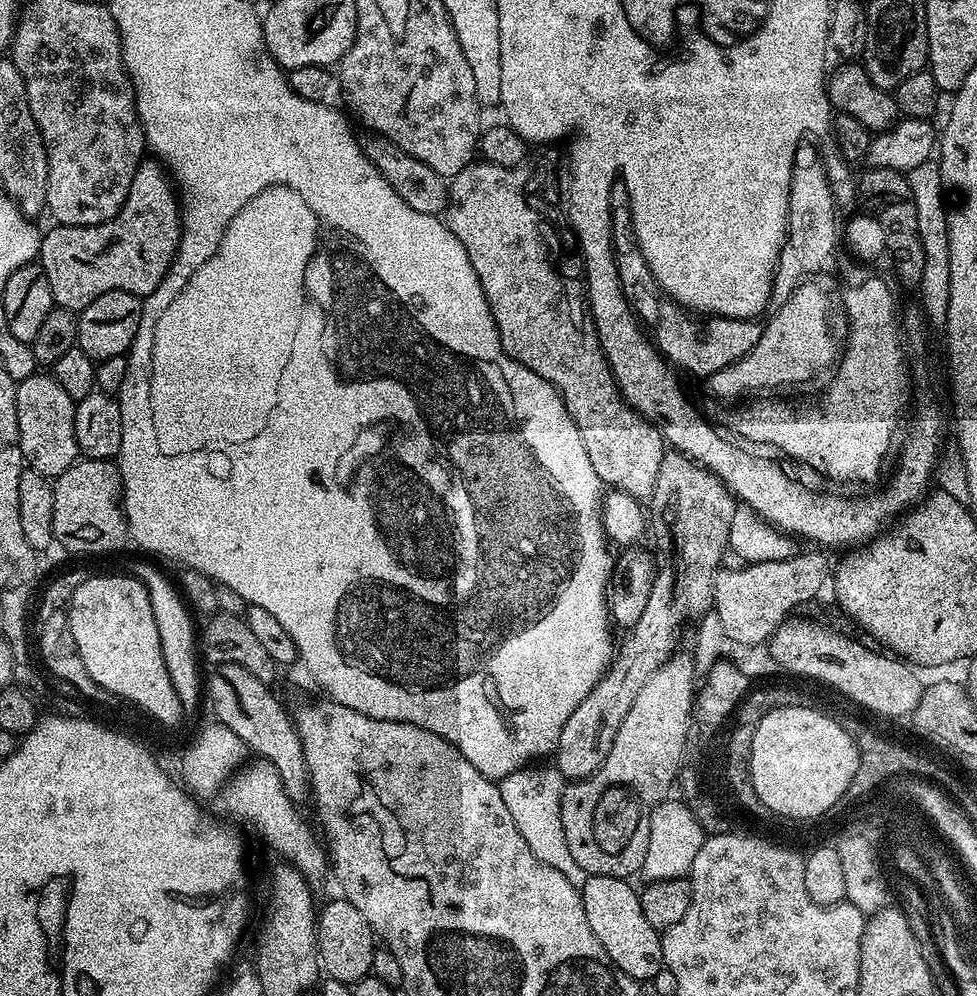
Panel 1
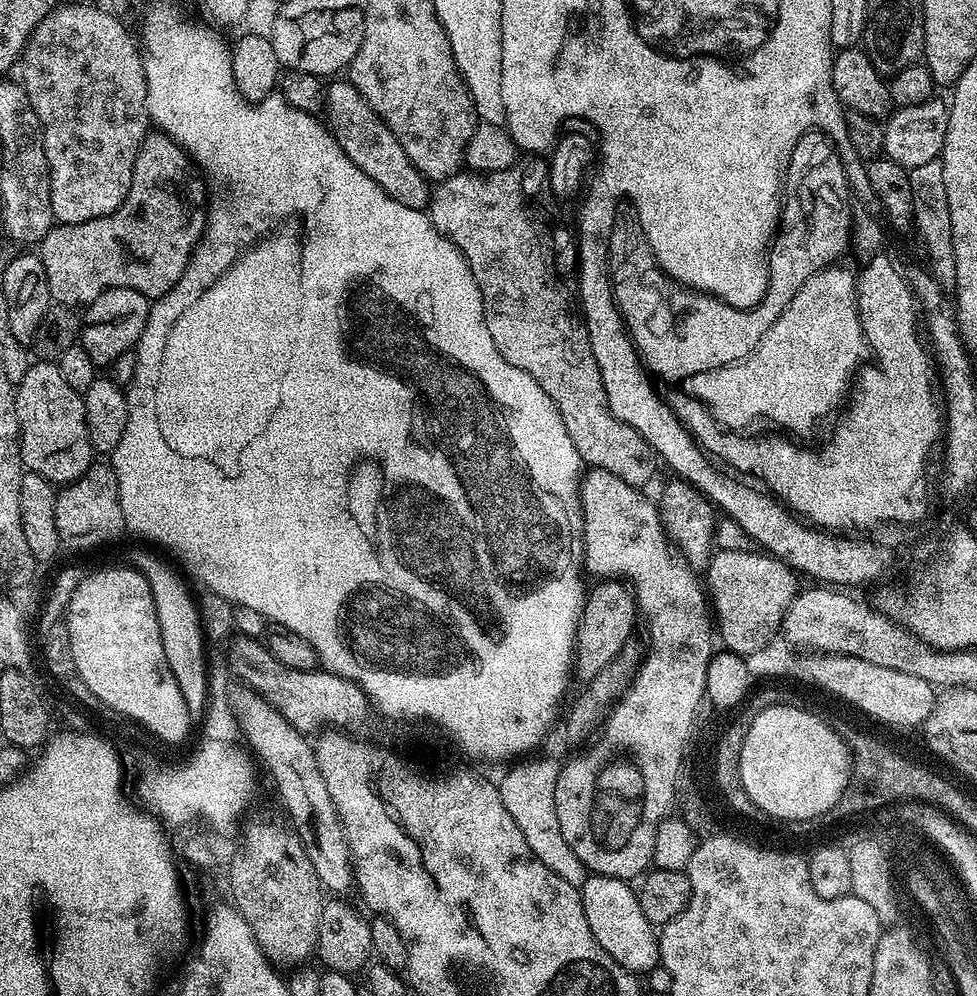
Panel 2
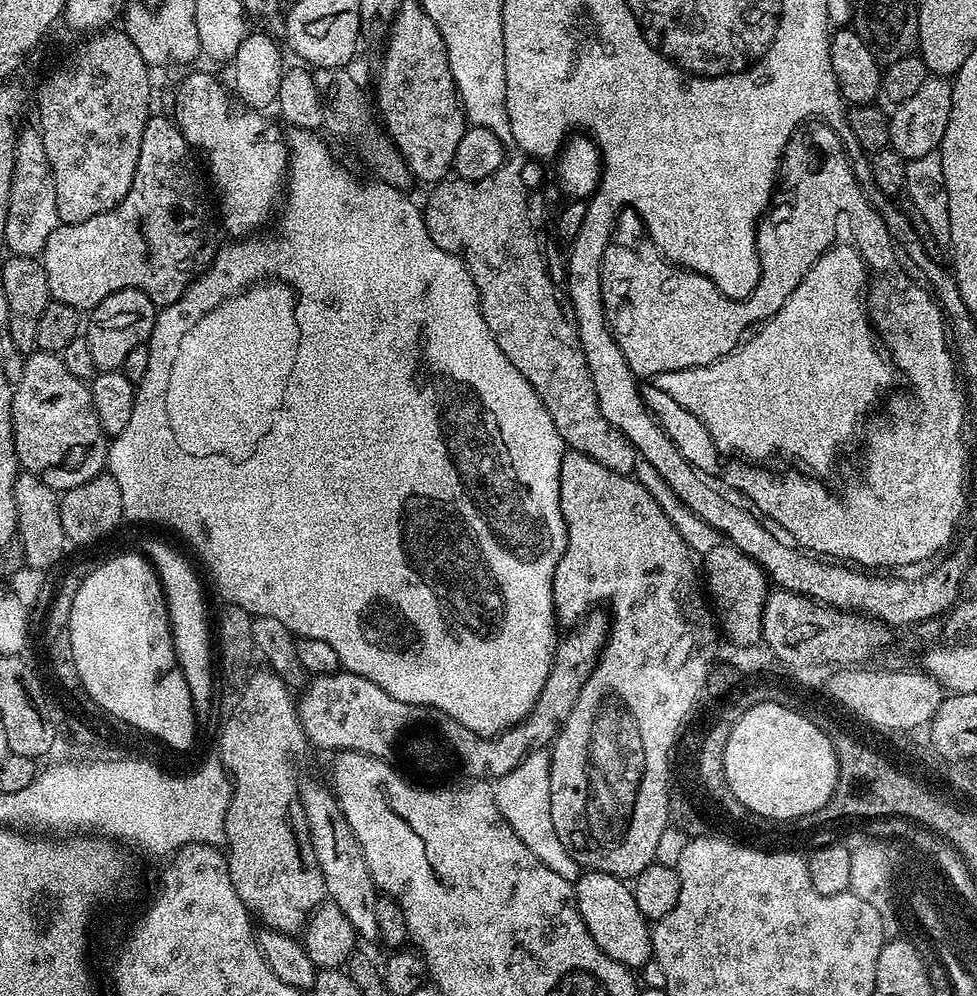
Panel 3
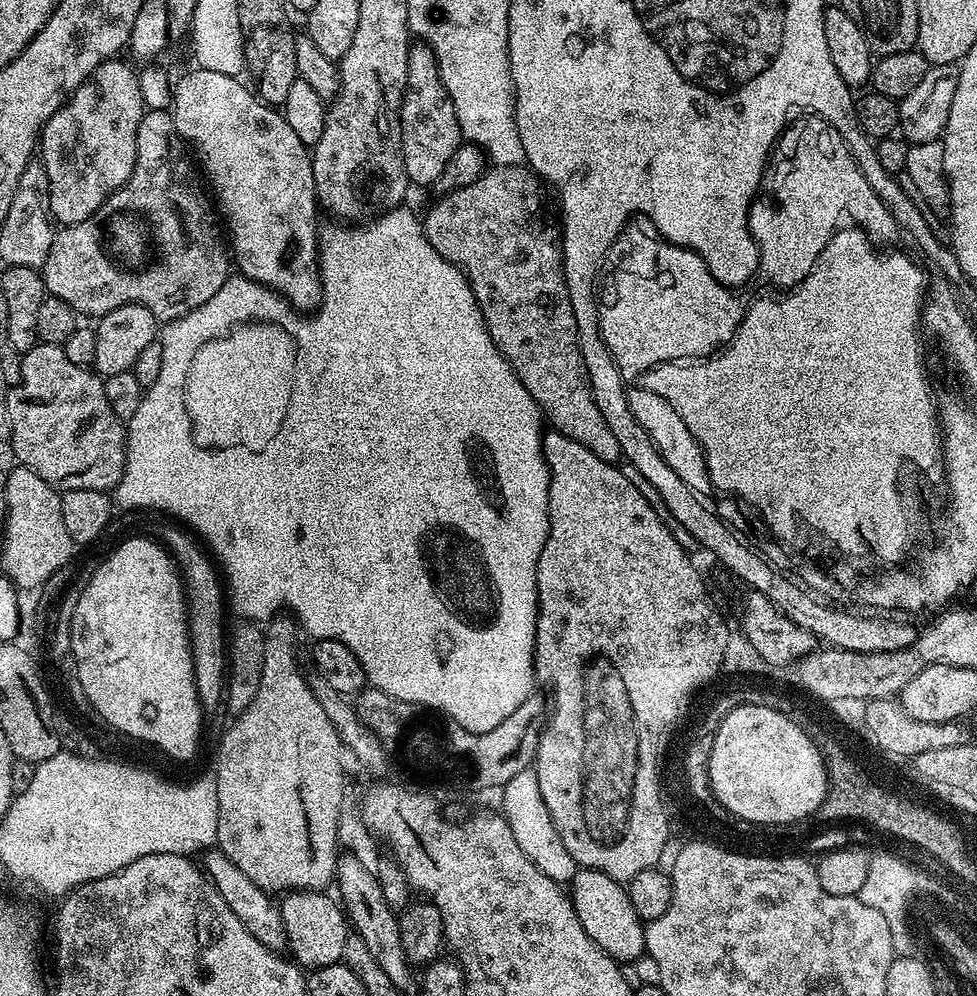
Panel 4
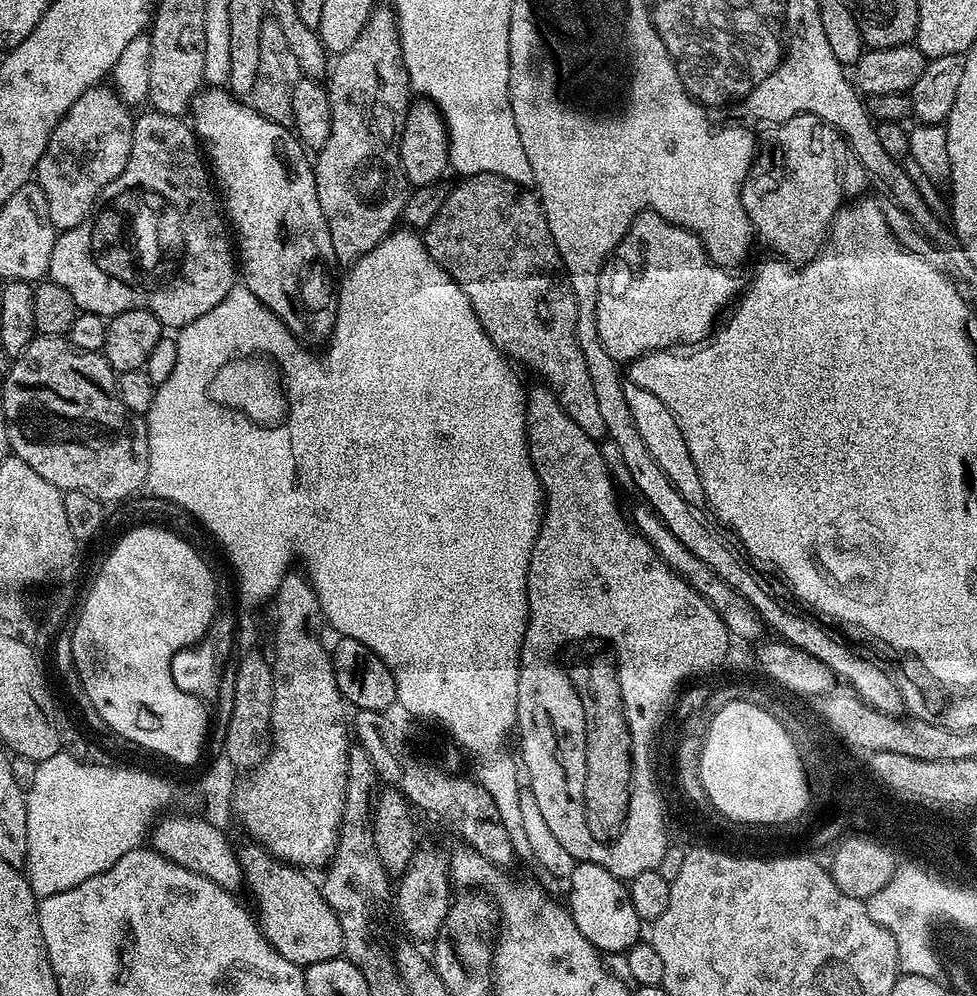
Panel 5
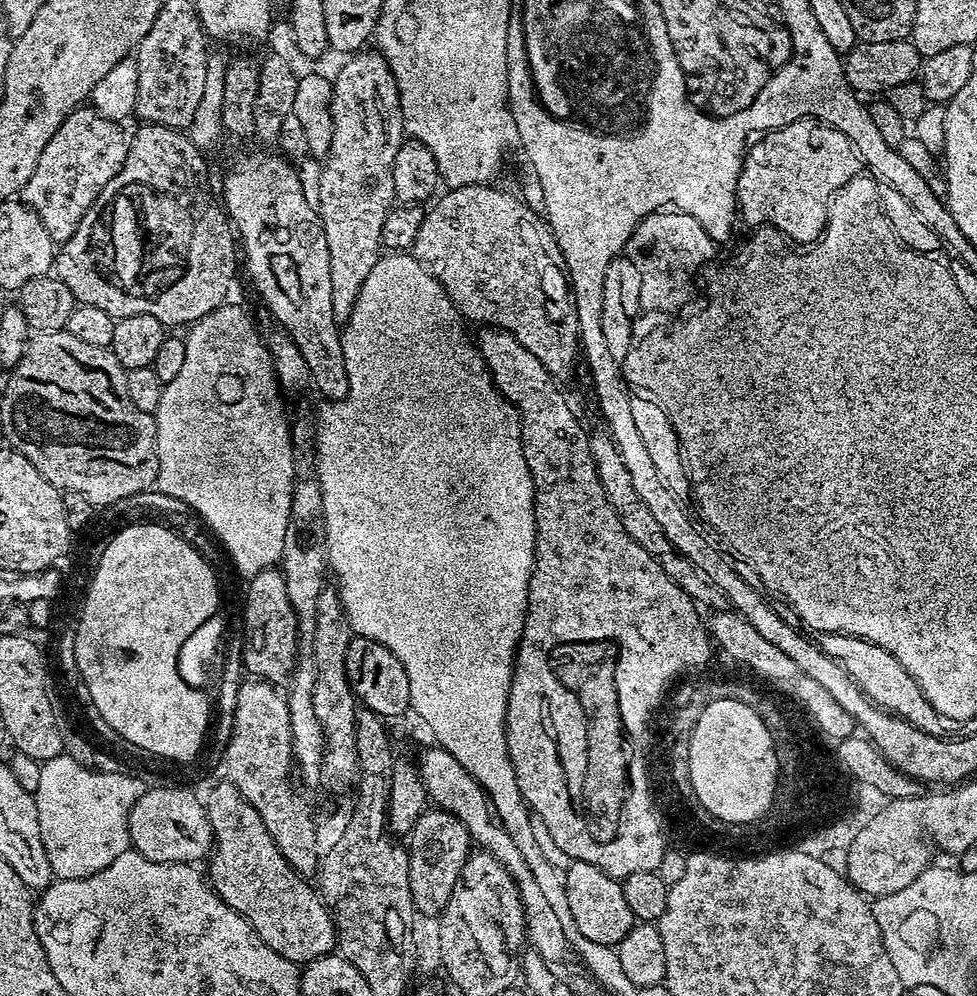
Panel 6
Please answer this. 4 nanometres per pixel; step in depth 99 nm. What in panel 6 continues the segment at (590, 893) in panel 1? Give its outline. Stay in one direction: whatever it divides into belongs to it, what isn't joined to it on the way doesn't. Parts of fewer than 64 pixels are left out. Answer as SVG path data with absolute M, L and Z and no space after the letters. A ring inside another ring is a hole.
M573 860L572 865L564 872L566 899L570 902L570 914L574 914L574 926L590 942L598 942L615 946L630 934L634 917L626 902L626 894L621 881L608 876L598 866L590 866L590 862Z

